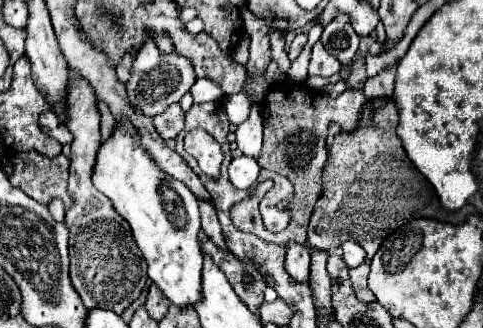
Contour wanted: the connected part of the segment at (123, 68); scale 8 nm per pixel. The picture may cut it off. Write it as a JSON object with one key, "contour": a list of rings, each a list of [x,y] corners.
{"contour":[[[135,53],[129,55],[129,57],[131,57],[131,59],[125,59],[125,57],[123,57],[121,63],[119,63],[115,68],[117,75],[119,75],[119,81],[123,84],[125,84],[125,81],[129,79],[129,71],[131,71],[132,63],[135,61]]]}

